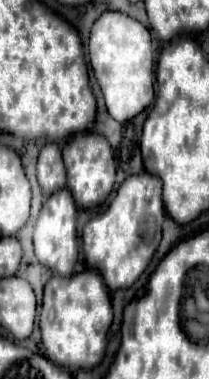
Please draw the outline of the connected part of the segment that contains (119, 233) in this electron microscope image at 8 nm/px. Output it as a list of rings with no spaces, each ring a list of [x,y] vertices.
[[[140,172],[136,176],[126,178],[108,210],[98,216],[92,216],[92,220],[84,226],[82,248],[88,268],[96,270],[112,292],[120,288],[130,288],[146,270],[160,244],[164,216],[166,212],[162,204],[160,178],[150,176],[148,172]]]

